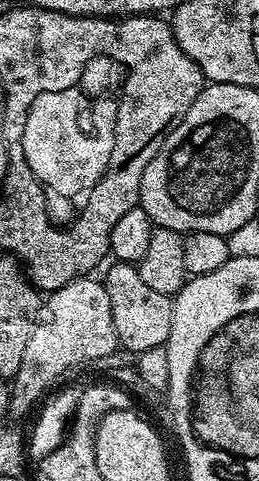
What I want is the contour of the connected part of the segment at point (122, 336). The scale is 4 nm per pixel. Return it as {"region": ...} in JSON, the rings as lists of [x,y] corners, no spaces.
{"region":[[[110,263],[109,273],[103,276],[107,296],[111,298],[111,316],[115,318],[115,334],[117,343],[122,349],[140,354],[160,348],[171,334],[171,318],[173,302],[167,294],[159,294],[151,290],[151,286],[139,278],[139,270],[135,264]]]}

